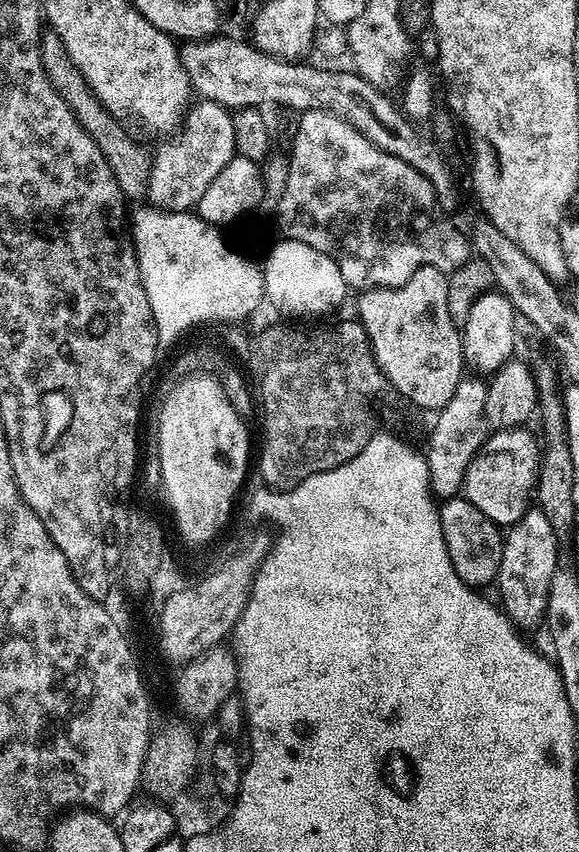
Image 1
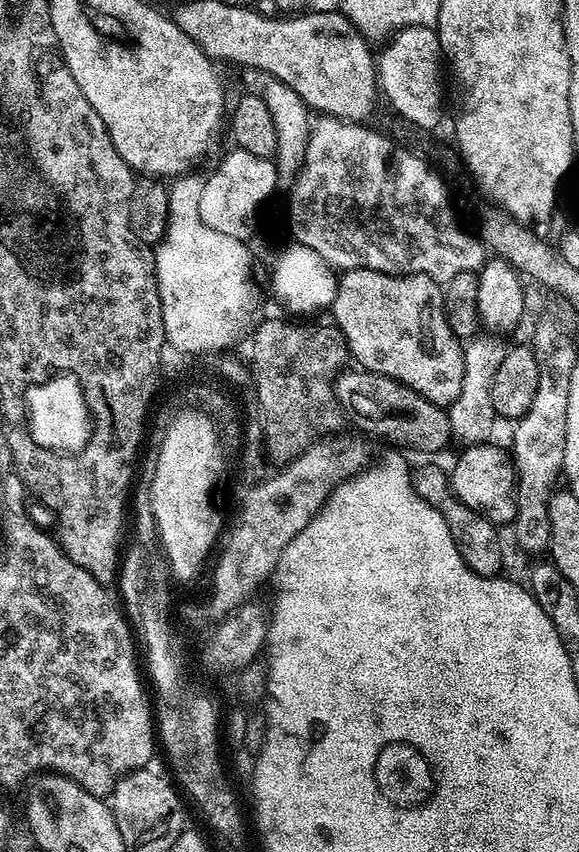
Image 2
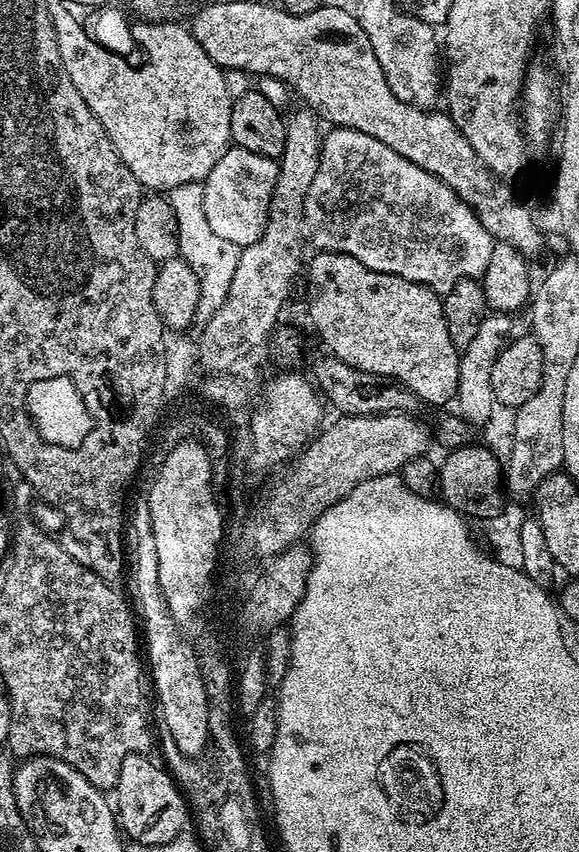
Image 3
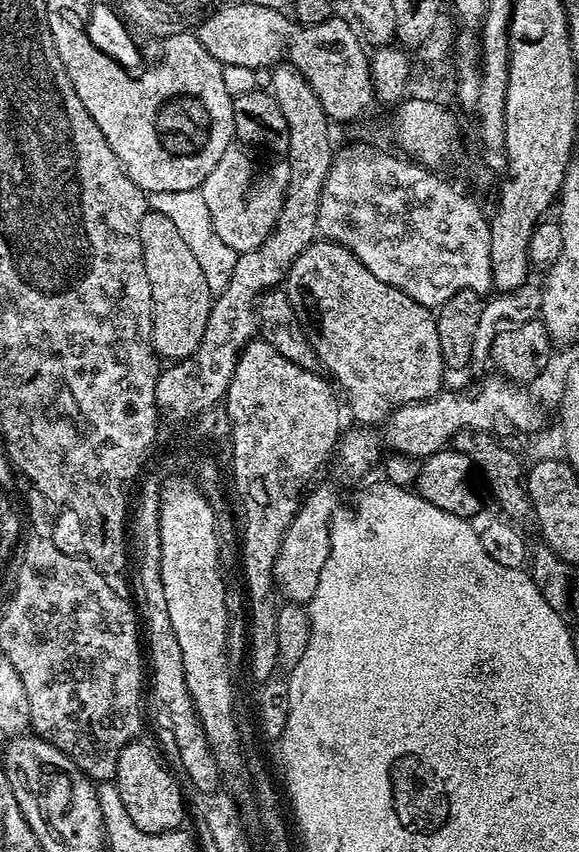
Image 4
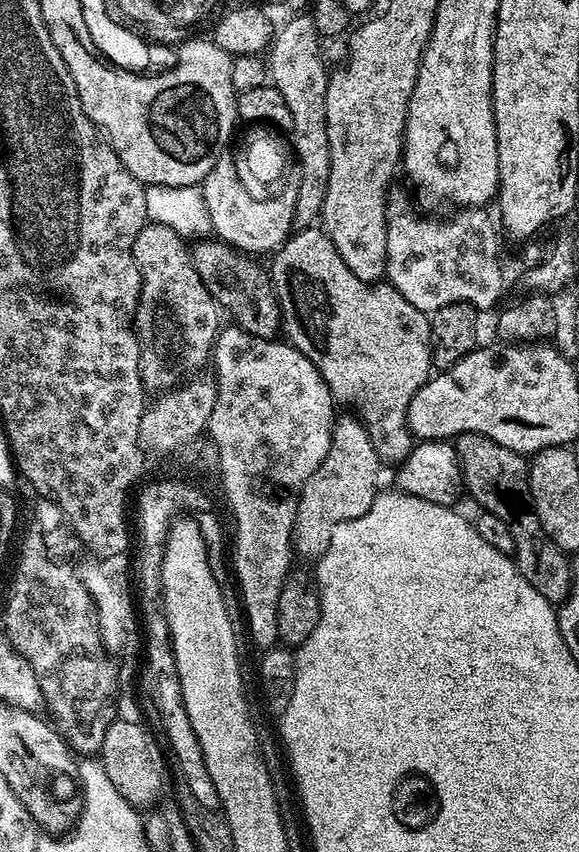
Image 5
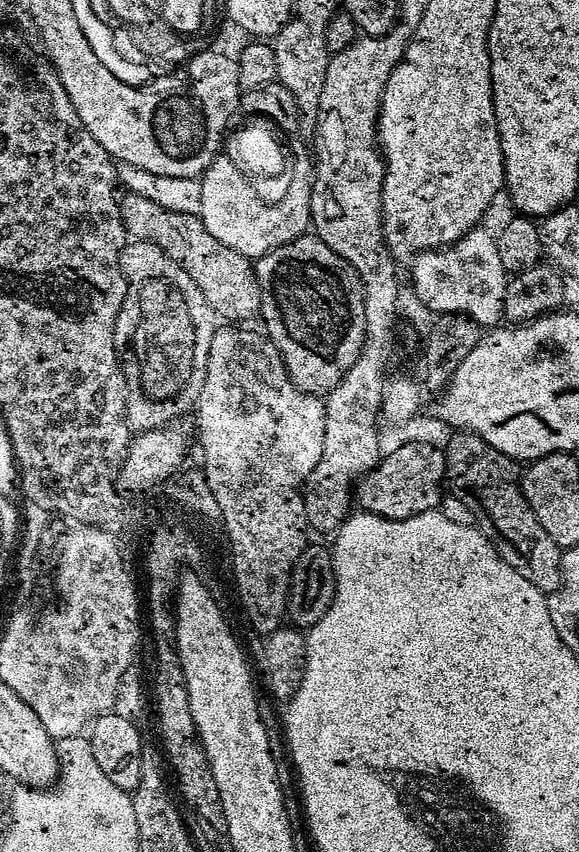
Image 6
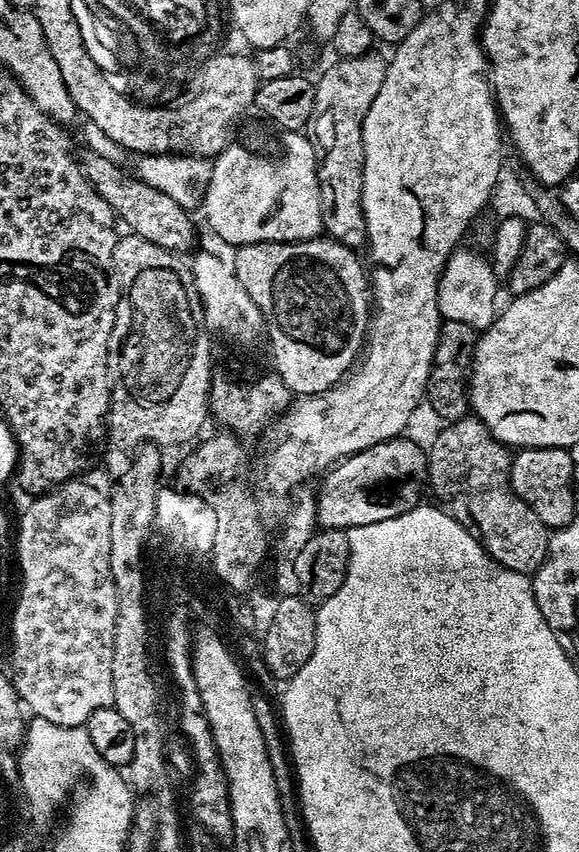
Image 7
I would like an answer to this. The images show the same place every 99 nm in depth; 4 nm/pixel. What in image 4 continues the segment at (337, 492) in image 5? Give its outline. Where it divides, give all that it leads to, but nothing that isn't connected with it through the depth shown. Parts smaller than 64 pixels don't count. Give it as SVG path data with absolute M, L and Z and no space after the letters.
M318 488L314 492L310 493L310 491L301 499L300 508L294 514L293 521L290 522L289 528L285 530L284 537L281 542L281 549L278 550L277 561L274 562L273 568L273 578L276 581L276 587L278 589L279 595L283 597L285 601L291 602L293 604L299 605L307 605L309 601L312 599L312 595L314 594L314 590L318 590L318 578L322 578L322 566L326 566L326 558L330 558L330 534L332 533L332 522L336 519L338 515L338 507L340 504L340 496L335 492L332 488Z

